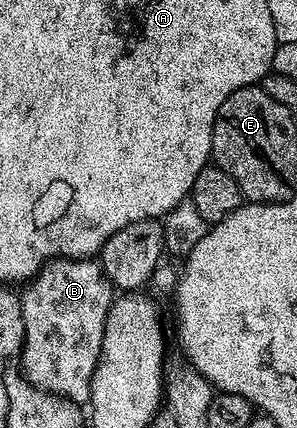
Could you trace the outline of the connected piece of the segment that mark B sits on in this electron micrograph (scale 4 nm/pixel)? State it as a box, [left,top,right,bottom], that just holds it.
[21,259,113,406]

